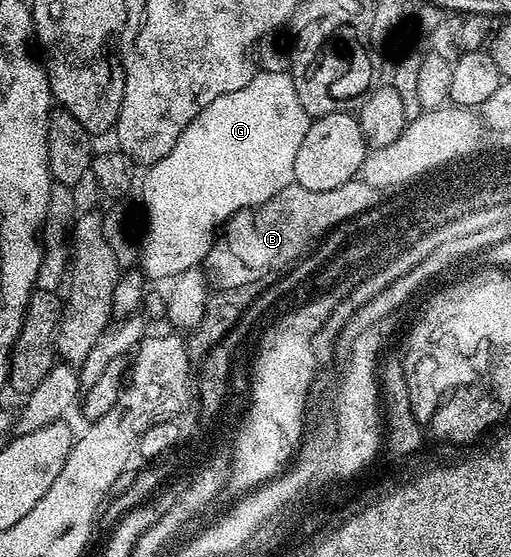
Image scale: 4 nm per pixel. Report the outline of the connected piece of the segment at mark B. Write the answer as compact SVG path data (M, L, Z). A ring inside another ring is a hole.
M360 176L326 192L314 192L311 188L295 184L282 188L282 192L270 196L270 200L261 206L240 210L224 223L202 263L207 281L216 290L264 282L271 270L280 272L299 262L323 239L320 238L323 234L330 233L332 229L335 231L343 221L361 217L363 207L368 207L368 203L374 204L378 197L378 192L374 192L374 188Z

